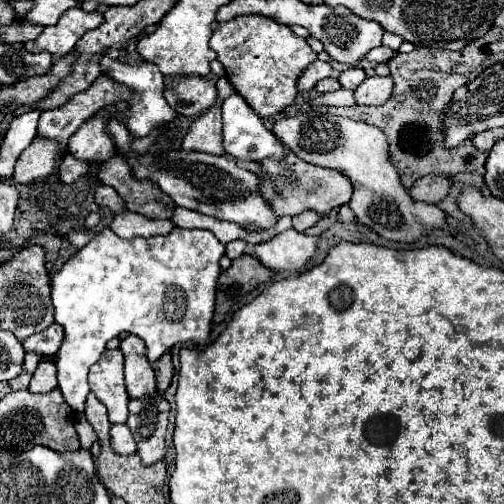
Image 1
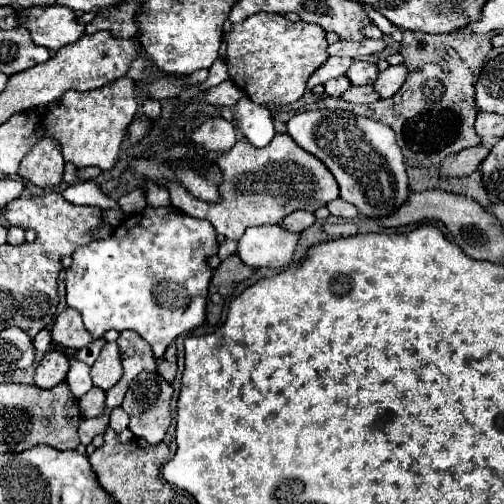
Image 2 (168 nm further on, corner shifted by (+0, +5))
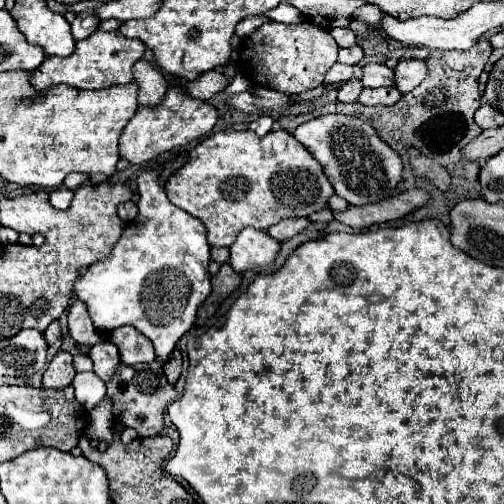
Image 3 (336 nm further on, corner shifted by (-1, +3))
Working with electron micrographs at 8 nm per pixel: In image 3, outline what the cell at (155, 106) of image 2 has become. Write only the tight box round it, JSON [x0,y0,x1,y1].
[133,60,167,106]

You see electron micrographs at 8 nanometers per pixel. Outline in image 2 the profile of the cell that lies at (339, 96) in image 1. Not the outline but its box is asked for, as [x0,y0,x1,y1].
[342,86,380,104]

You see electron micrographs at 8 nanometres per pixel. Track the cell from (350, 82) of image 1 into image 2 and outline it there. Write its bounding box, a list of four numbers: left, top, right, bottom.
[348,60,378,84]

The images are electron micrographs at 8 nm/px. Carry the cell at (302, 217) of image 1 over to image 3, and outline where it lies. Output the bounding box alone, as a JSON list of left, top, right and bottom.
[267,218,309,242]

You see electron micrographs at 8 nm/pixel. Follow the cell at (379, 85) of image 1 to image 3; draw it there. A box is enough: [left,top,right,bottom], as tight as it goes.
[395,60,427,94]

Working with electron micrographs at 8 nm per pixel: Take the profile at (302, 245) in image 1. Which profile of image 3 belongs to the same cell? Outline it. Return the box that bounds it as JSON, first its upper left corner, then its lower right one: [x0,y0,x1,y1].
[231,228,281,272]

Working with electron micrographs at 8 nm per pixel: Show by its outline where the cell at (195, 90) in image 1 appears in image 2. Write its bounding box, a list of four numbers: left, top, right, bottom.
[206,80,246,106]

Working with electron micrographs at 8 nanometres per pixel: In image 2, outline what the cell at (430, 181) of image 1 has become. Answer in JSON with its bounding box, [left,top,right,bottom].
[440,144,488,176]

